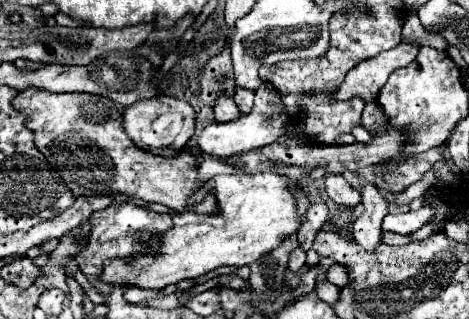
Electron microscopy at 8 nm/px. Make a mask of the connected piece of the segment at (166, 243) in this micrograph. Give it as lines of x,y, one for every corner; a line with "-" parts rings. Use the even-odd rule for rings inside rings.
264,171
264,173
256,173
256,175
216,175
214,179
210,179
210,183
200,189
192,201
198,201
200,197
206,195
206,191
214,189
216,199
218,199
218,207
222,211
220,217
212,217
212,215
200,215
200,213
178,213
174,217
174,227
158,237
162,237
160,241
160,249
158,253
150,255
150,257
140,257
136,263
120,263
120,261
108,261
104,265
104,273
102,279
108,283
122,283
126,287
142,287
142,289
162,289
166,285
172,283
180,283
184,279
196,279
216,267
222,265
250,265
256,259
260,259
260,255
274,251
286,237
290,237
292,233
300,231
302,227
302,217
298,215
298,205
296,205
296,197
290,191
290,179
284,175
278,175
274,171

